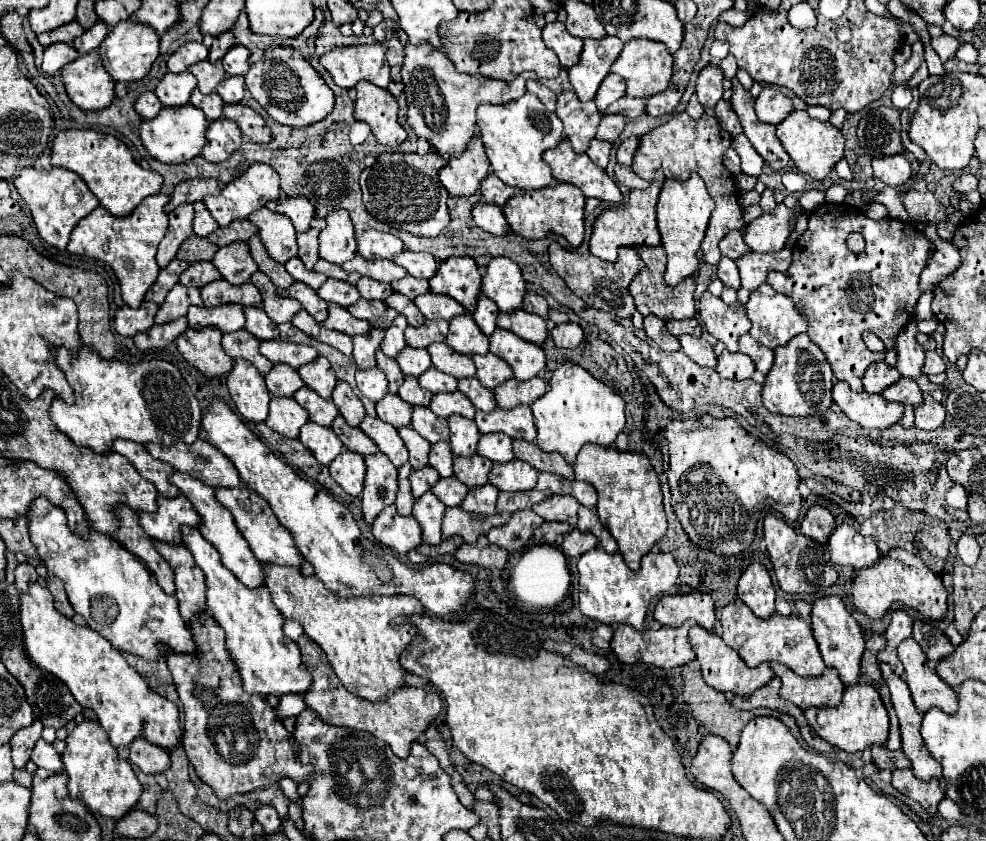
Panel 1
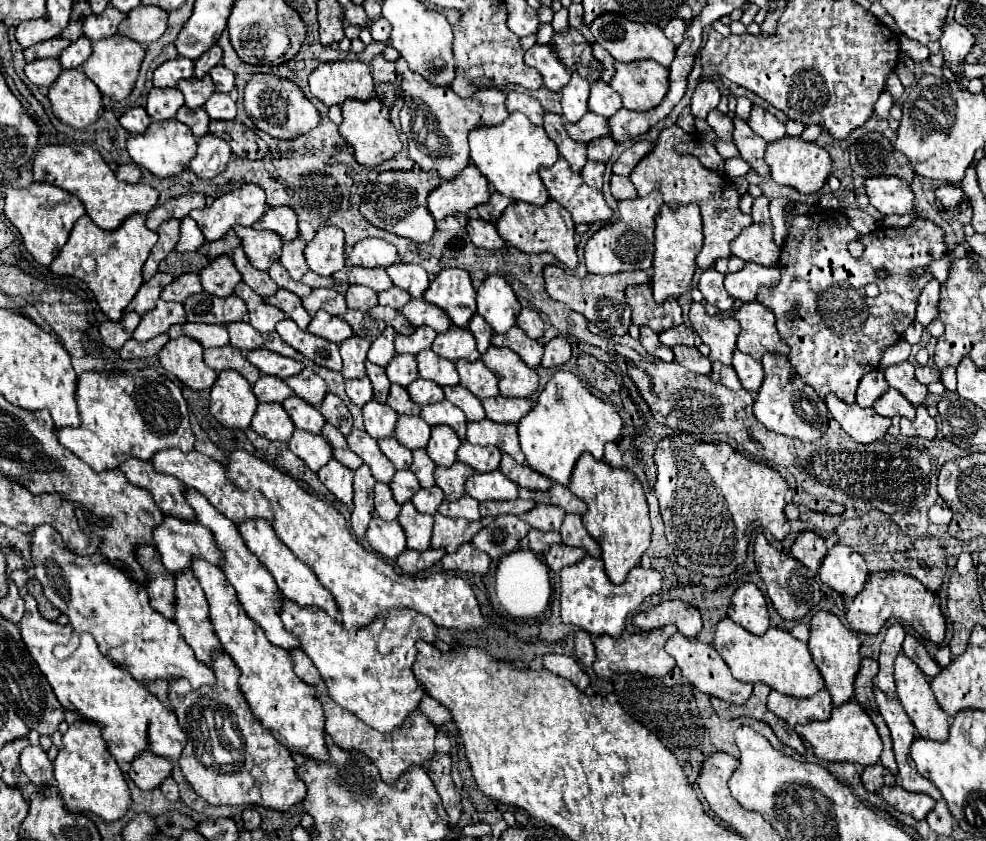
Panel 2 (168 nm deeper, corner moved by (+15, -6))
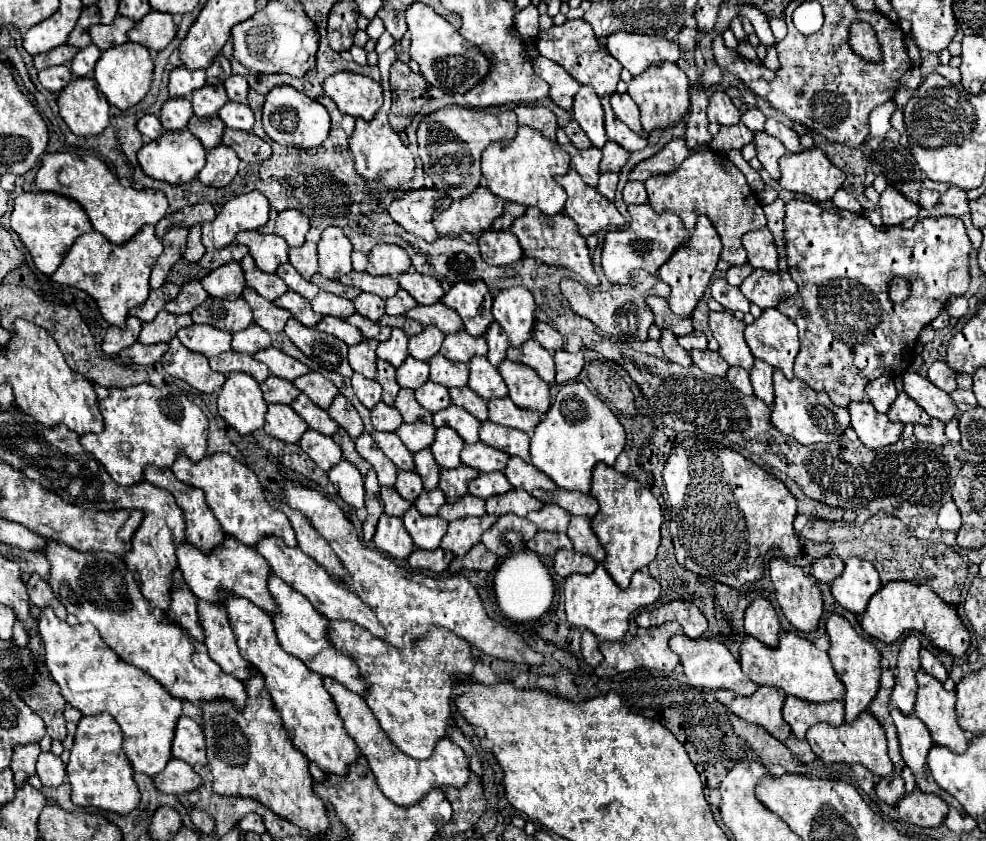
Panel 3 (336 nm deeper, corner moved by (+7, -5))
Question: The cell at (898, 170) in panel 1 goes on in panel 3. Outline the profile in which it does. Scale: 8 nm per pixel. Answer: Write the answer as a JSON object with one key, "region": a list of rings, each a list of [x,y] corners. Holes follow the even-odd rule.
{"region":[[[886,187],[886,191],[880,195],[880,215],[884,225],[902,225],[904,221],[918,217],[920,207],[912,201],[908,201],[900,191]]]}

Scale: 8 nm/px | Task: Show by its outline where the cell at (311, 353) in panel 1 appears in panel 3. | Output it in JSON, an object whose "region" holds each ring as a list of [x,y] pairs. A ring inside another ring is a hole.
{"region":[[[274,347],[258,351],[254,355],[254,359],[268,365],[272,375],[276,375],[280,379],[286,379],[286,381],[294,381],[294,379],[298,379],[298,377],[302,377],[302,375],[306,375],[310,371],[304,363],[300,363],[298,359],[286,355],[280,349],[274,349]]]}

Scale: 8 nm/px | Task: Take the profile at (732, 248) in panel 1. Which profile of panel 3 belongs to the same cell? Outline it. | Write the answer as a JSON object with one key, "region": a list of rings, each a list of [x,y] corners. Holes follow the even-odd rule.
{"region":[[[746,263],[746,265],[738,265],[738,267],[730,267],[728,273],[726,273],[726,281],[728,281],[730,285],[736,285],[736,287],[738,287],[752,271],[754,271],[754,269],[752,269],[752,265],[748,265],[748,263]]]}

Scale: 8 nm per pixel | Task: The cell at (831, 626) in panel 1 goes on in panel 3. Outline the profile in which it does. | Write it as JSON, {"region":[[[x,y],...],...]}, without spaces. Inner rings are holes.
{"region":[[[830,615],[826,619],[826,633],[830,637],[830,651],[828,651],[830,661],[834,665],[836,675],[846,687],[846,697],[844,697],[846,721],[852,723],[860,713],[868,709],[872,697],[876,697],[876,689],[880,687],[880,673],[882,673],[880,653],[870,641],[862,639],[842,615]]]}

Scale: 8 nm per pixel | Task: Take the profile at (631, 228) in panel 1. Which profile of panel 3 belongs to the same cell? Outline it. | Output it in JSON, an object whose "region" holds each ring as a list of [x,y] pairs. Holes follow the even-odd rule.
{"region":[[[630,205],[628,209],[630,209],[630,225],[620,231],[610,231],[604,239],[602,249],[602,269],[612,283],[620,285],[632,281],[630,273],[634,269],[644,269],[654,275],[680,245],[686,245],[690,237],[690,231],[670,211],[658,215],[652,211],[650,205]]]}

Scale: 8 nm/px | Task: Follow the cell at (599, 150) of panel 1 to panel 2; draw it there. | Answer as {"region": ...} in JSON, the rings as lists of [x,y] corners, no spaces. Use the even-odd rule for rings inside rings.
{"region":[[[588,160],[584,164],[584,170],[580,172],[580,176],[584,178],[584,182],[592,188],[602,188],[602,174],[604,174],[604,164],[602,162],[592,162]]]}

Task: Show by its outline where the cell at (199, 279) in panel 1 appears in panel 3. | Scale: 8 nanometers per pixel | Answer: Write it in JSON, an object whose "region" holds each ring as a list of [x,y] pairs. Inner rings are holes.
{"region":[[[190,281],[188,285],[180,287],[178,297],[168,301],[168,305],[164,309],[174,315],[192,313],[200,303],[206,301],[206,297],[208,297],[208,293],[204,293],[204,287],[200,285],[200,281]]]}

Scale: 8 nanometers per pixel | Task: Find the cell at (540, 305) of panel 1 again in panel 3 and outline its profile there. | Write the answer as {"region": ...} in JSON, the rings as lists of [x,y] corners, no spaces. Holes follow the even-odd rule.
{"region":[[[538,321],[536,327],[534,327],[534,339],[536,339],[544,349],[548,349],[550,353],[562,349],[562,345],[564,345],[562,335],[560,335],[552,325],[542,323],[542,321]]]}

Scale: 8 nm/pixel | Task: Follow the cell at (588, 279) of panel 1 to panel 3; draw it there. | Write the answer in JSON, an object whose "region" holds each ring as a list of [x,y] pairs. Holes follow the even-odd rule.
{"region":[[[636,271],[636,273],[632,273],[632,277],[634,277],[636,285],[612,285],[612,289],[604,291],[604,293],[592,291],[574,279],[562,279],[560,289],[562,289],[562,295],[568,299],[572,311],[576,315],[592,321],[604,333],[618,337],[622,341],[646,341],[648,329],[654,323],[654,317],[652,317],[652,311],[648,309],[646,299],[650,295],[658,295],[658,297],[668,299],[670,285],[666,285],[658,275],[650,275],[644,271]]]}

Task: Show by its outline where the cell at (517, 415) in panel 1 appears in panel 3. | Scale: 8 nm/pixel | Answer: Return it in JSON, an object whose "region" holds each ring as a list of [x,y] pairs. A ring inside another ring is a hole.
{"region":[[[484,421],[480,427],[480,441],[504,453],[516,455],[524,461],[530,461],[530,451],[528,451],[530,437],[524,431],[508,429],[508,427],[500,427],[496,423]]]}

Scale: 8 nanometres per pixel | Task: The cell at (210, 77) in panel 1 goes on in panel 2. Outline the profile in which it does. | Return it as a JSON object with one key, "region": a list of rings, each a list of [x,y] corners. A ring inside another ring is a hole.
{"region":[[[208,74],[204,78],[196,78],[194,76],[194,78],[188,78],[184,82],[178,82],[178,88],[186,98],[186,106],[190,106],[190,108],[204,106],[204,102],[214,92],[214,86],[212,86],[212,80],[210,80]]]}

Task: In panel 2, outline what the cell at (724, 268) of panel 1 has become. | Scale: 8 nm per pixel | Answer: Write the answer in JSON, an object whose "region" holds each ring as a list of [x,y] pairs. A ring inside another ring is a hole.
{"region":[[[708,268],[708,270],[702,272],[700,282],[698,282],[698,288],[704,294],[704,300],[708,304],[714,304],[720,310],[730,310],[734,298],[728,296],[728,292],[724,290],[724,284],[722,282],[724,282],[724,274],[720,274],[714,268]]]}

